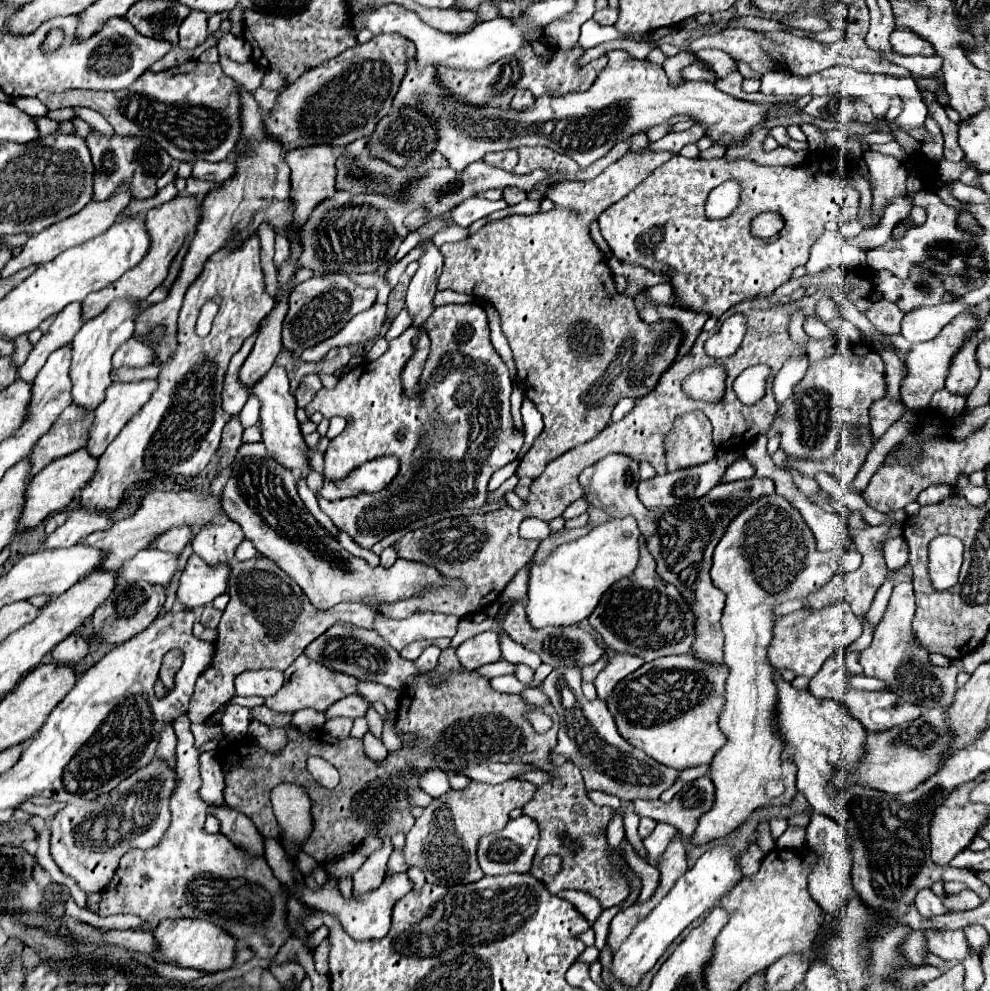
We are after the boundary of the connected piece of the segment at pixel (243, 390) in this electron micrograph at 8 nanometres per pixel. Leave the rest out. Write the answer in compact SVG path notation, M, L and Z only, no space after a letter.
M253 334L249 340L245 340L243 348L233 356L231 364L229 364L229 370L227 370L227 376L225 376L225 388L223 388L223 410L231 416L239 414L241 408L245 406L247 398L249 398L249 388L247 384L243 384L239 380L239 370L245 362L245 358L249 356L251 348L253 348L253 342L255 342L257 334Z

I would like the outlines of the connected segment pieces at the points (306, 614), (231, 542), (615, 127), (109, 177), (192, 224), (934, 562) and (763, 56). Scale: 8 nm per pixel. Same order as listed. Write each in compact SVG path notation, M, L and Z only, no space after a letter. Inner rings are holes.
M265 556L231 566L229 596L231 602L227 604L217 626L219 636L215 642L215 658L199 676L193 700L189 704L187 716L197 724L203 724L235 696L233 680L237 674L261 668L285 670L335 622L351 622L355 626L373 630L373 620L377 618L377 610L361 602L341 602L329 610L317 610L313 604L309 604L307 596L293 582L293 578Z
M227 520L225 524L205 524L193 538L193 552L199 554L209 566L231 562L237 546L243 542L239 524Z
M611 50L607 52L607 66L603 72L599 72L597 80L591 84L587 92L573 92L573 94L557 94L557 96L539 96L535 98L535 104L529 106L523 112L517 112L513 108L489 108L489 106L471 106L437 84L437 68L417 68L417 58L409 58L405 78L401 82L401 88L397 96L393 98L393 108L423 108L431 116L435 128L437 128L437 150L447 158L449 166L455 172L463 172L471 162L481 160L487 152L497 152L497 150L509 150L509 148L519 148L519 146L547 146L555 152L561 152L569 158L573 158L581 168L587 168L601 156L605 156L617 142L627 140L629 136L637 132L645 132L653 126L663 124L663 120L669 120L671 116L677 114L689 114L695 122L701 122L707 126L707 136L711 136L717 144L721 146L735 146L749 136L759 122L765 118L777 118L781 114L789 112L801 112L795 106L783 106L777 112L765 116L763 112L769 108L769 104L755 104L755 102L743 102L735 100L729 94L721 92L715 88L713 82L705 80L683 80L681 84L671 84L665 70L659 64L651 64L649 60L635 60L629 52L625 50Z
M93 132L87 138L87 146L95 166L93 200L107 200L107 196L113 196L123 184L129 186L133 200L151 198L157 194L157 178L163 176L173 164L173 158L159 144L155 144L155 140L149 138L121 138L119 134L107 138L99 132Z
M177 196L171 202L165 202L157 208L151 208L145 216L145 228L149 228L149 238L151 238L149 252L143 256L141 264L137 264L135 268L125 272L117 282L109 284L101 292L93 292L91 296L87 296L81 302L83 322L87 322L91 318L97 318L105 310L105 306L109 306L117 298L129 298L129 300L135 300L135 302L143 302L165 280L169 264L171 264L173 256L179 252L179 248L183 246L183 240L193 238L197 222L199 222L199 206L201 204L193 196L187 196L187 198Z
M935 536L929 542L929 580L935 590L947 590L957 584L963 560L963 544L953 536Z
M727 28L719 34L707 34L701 38L695 38L689 46L689 52L697 52L703 48L719 48L725 50L731 58L735 60L743 60L747 62L755 72L765 74L775 70L773 60L769 58L769 54L759 46L761 42L761 34L747 30L747 28Z

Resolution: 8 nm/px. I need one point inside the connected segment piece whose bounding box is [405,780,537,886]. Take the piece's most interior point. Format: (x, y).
(442, 843)

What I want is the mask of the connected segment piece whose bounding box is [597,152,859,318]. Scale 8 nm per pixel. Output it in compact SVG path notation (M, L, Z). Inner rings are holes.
M827 152L811 154L811 160L801 166L759 166L745 158L731 162L725 158L689 160L677 154L663 166L655 168L655 172L647 176L637 188L633 188L625 198L605 210L597 222L603 238L619 260L649 270L667 272L671 276L675 292L681 298L681 308L707 312L709 316L719 318L745 296L773 294L783 282L789 282L791 272L809 260L809 250L823 234L823 226L827 222L847 224L851 216L855 220L857 214L859 192L851 186L851 178L843 170L831 166ZM727 180L737 180L741 186L739 206L733 214L729 214L729 218L709 220L705 216L705 200L713 188ZM759 212L781 214L785 218L785 228L769 240L751 236L751 220Z

